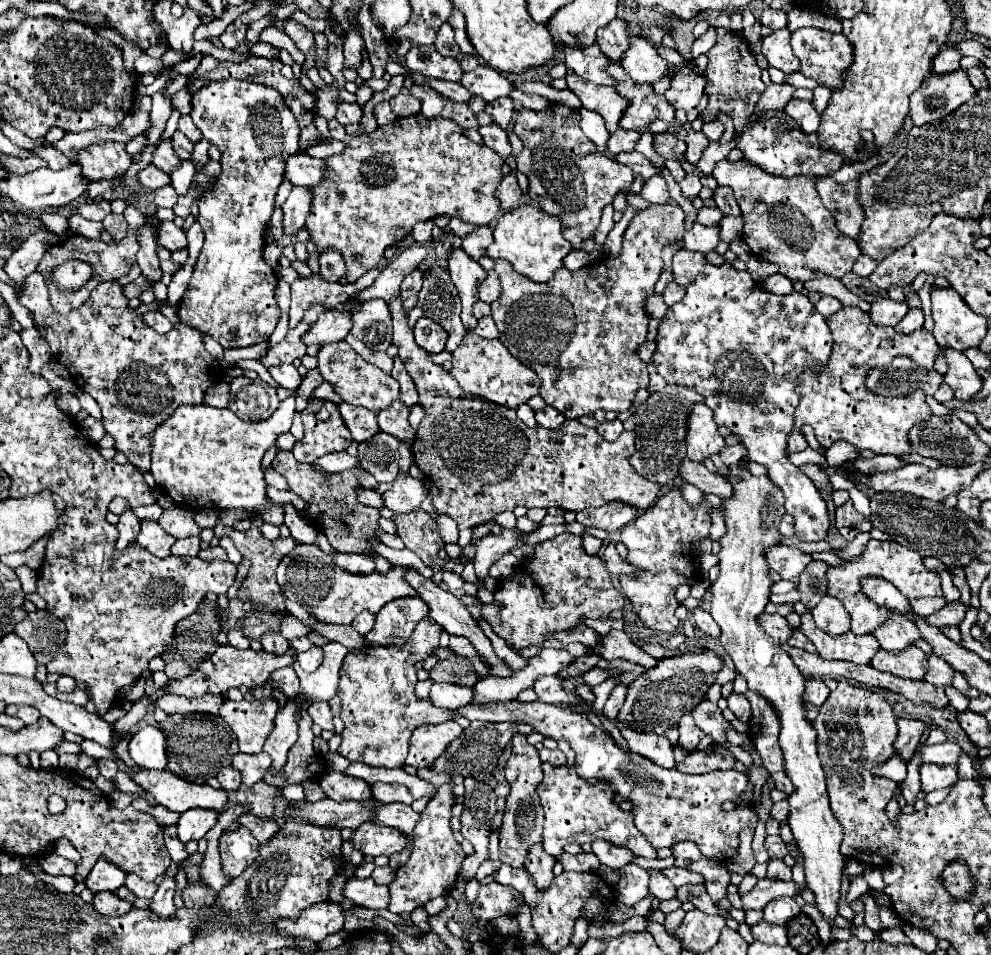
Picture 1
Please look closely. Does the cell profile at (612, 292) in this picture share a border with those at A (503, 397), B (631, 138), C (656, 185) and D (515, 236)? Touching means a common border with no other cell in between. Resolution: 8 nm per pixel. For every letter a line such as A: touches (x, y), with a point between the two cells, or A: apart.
A: touches (521, 362)
B: apart
C: touches (662, 205)
D: touches (525, 275)

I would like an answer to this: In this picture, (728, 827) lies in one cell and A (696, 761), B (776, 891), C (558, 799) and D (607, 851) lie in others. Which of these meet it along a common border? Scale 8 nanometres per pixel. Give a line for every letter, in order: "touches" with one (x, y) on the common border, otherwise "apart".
A: touches (701, 773)
B: apart
C: touches (595, 783)
D: apart

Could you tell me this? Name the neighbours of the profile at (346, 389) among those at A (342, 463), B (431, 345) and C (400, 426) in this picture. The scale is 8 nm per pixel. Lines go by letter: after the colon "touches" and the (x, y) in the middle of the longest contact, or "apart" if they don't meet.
A: apart
B: apart
C: touches (388, 406)

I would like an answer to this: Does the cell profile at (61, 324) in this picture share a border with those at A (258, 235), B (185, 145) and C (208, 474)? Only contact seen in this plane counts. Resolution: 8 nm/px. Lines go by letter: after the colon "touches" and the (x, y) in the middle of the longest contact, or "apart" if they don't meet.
A: touches (191, 326)
B: apart
C: touches (162, 423)

